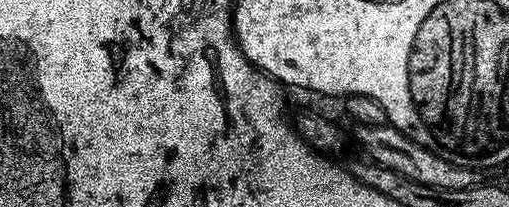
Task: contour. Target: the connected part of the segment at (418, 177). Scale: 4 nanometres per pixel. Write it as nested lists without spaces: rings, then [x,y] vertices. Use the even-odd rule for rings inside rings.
[[[391,124],[384,125],[357,125],[357,141],[365,145],[370,158],[376,164],[383,167],[391,167],[391,171],[399,171],[407,179],[415,183],[427,183],[427,187],[447,187],[458,189],[459,187],[471,187],[480,185],[483,181],[483,173],[480,169],[468,169],[465,165],[456,165],[455,162],[447,160],[446,157],[439,157],[435,151],[415,143],[407,135],[400,133]]]

